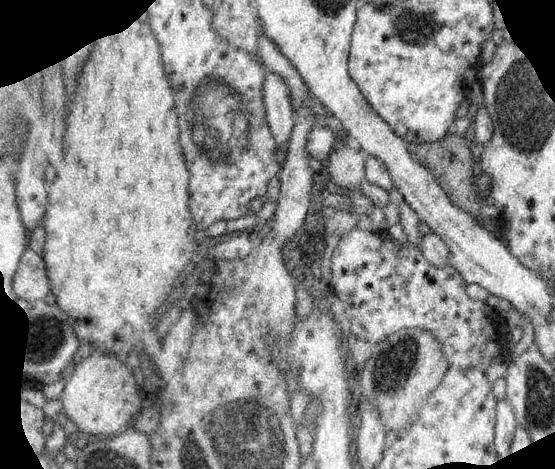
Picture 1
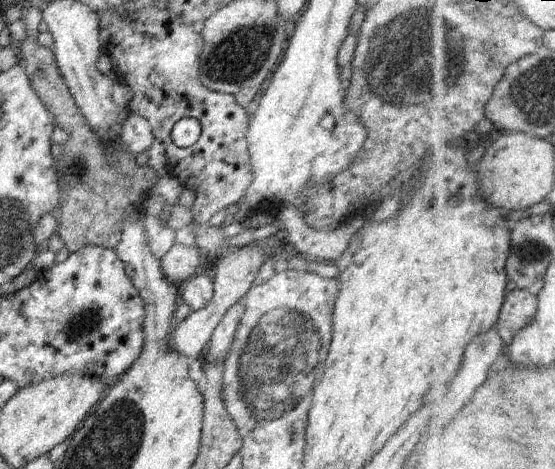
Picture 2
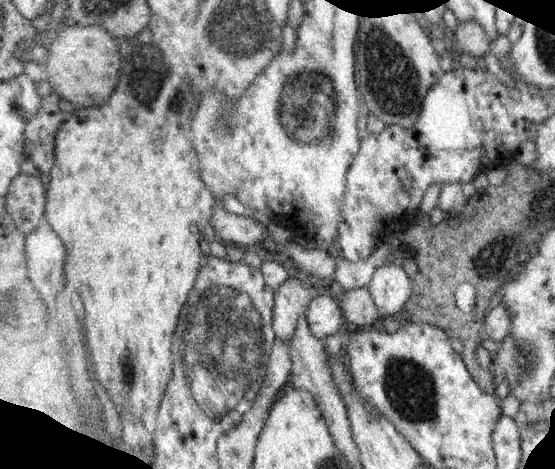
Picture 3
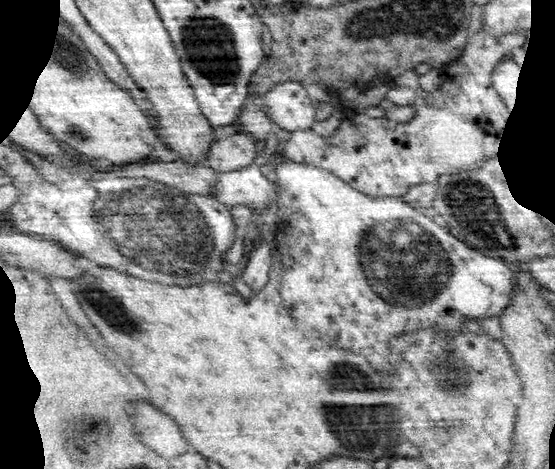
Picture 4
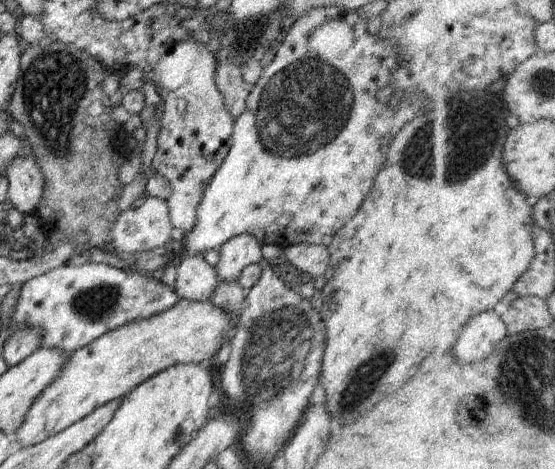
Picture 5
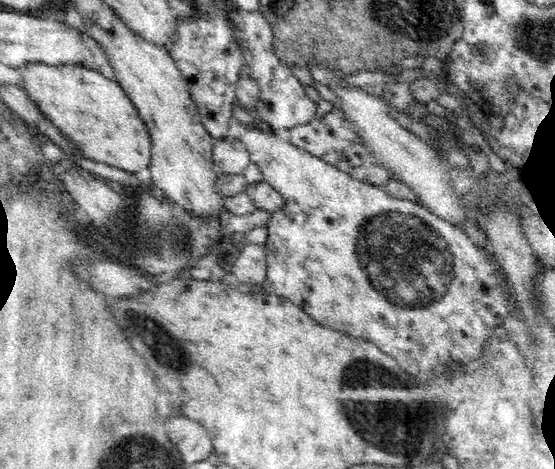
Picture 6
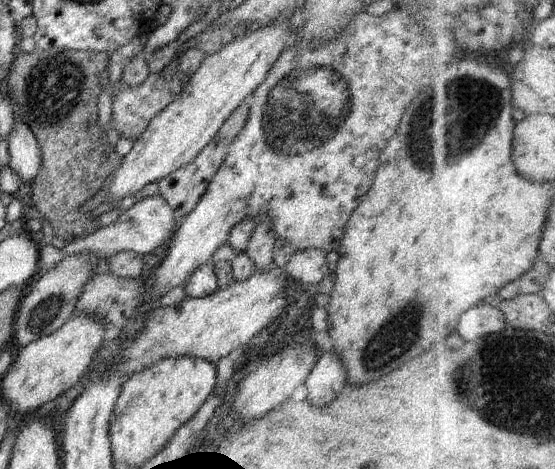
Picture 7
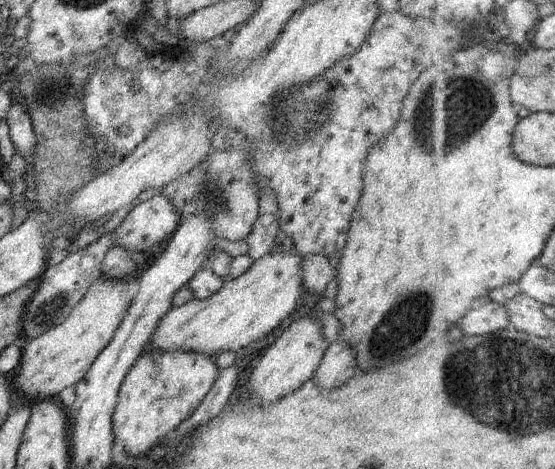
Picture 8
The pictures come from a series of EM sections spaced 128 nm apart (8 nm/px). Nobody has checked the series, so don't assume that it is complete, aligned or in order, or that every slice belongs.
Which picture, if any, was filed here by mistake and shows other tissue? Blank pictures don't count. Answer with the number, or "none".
none

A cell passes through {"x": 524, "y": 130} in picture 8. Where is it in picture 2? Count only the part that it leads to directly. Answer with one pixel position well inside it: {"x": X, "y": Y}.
{"x": 520, "y": 170}

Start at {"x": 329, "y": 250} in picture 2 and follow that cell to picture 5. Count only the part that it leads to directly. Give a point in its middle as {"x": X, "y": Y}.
{"x": 312, "y": 259}

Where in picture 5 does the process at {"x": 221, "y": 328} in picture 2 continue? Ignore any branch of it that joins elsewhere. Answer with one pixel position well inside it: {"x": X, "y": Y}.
{"x": 240, "y": 251}

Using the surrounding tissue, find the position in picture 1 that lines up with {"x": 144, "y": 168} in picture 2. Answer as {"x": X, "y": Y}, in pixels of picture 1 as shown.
{"x": 427, "y": 232}

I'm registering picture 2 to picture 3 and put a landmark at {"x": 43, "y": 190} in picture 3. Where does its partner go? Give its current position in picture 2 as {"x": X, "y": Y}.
{"x": 507, "y": 298}

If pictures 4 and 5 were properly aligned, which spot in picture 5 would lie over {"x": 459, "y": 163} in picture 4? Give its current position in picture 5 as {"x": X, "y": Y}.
{"x": 201, "y": 55}

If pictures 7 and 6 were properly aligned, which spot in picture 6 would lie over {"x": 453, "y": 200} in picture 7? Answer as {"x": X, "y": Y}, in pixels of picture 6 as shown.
{"x": 315, "y": 409}

